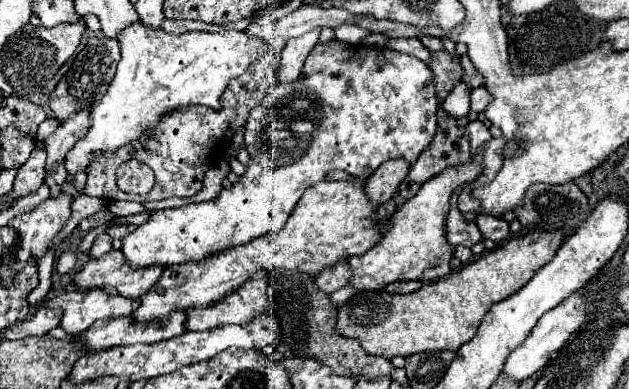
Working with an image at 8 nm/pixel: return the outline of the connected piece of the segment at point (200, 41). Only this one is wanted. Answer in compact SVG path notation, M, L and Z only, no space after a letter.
M140 22L128 26L118 42L122 46L122 60L118 62L116 76L106 96L92 108L88 132L64 158L68 174L86 172L94 158L142 140L166 114L178 108L218 108L228 82L242 76L266 52L266 42L250 36L246 30L186 32L172 36L164 30L150 30Z

